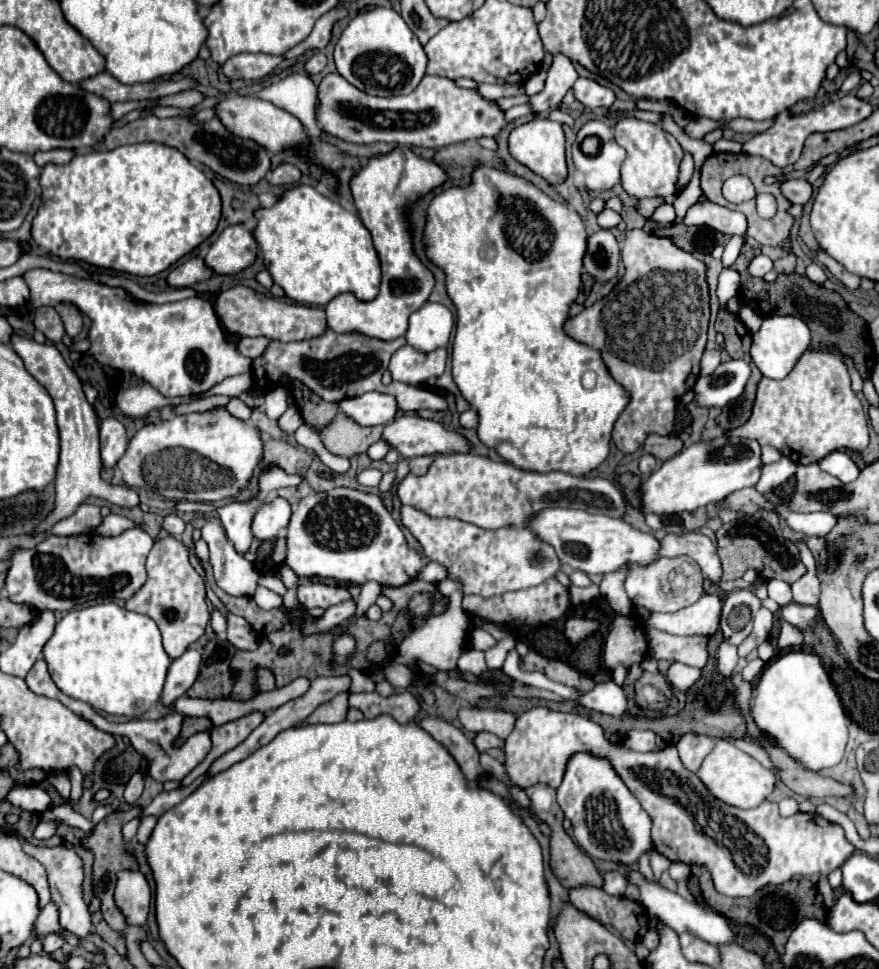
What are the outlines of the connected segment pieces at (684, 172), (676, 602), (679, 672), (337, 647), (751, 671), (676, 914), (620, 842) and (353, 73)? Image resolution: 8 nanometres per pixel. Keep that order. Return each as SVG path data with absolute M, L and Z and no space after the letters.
M684 153L684 159L682 159L682 165L680 165L680 179L678 179L678 185L680 185L680 191L686 189L686 185L690 183L694 175L694 161L692 161L692 155L690 153Z
M662 557L660 561L648 565L648 567L638 567L636 571L628 573L628 577L624 581L624 589L636 607L644 607L646 611L672 613L672 611L688 607L700 599L702 581L704 581L704 575L692 559L688 559L688 557L676 557L676 559Z
M672 663L666 677L668 677L668 683L672 685L672 689L688 691L692 687L692 683L700 677L700 669L684 665L684 663Z
M338 635L334 639L334 651L338 657L338 663L344 663L354 653L354 637L352 635Z
M760 659L750 661L750 663L744 667L744 671L742 671L742 679L744 679L744 681L752 681L752 679L762 671L762 667L764 667L764 663L762 663Z
M632 869L628 871L626 875L628 883L634 883L638 889L640 889L640 903L644 905L644 909L650 913L650 915L656 915L660 917L666 925L670 925L676 933L694 933L696 937L708 942L718 945L718 943L730 943L734 941L734 933L728 925L727 919L724 919L720 913L712 911L708 905L700 905L700 903L688 903L684 897L680 897L678 893L672 893L656 883L650 883L646 881L646 877Z
M572 753L562 785L558 787L558 805L566 819L572 821L574 837L578 845L592 857L612 863L634 865L640 853L652 849L650 817L640 807L630 789L616 777L616 769L604 761L604 757L592 757L592 753Z
M376 7L366 15L356 15L350 19L342 37L334 49L334 61L338 73L368 95L392 97L408 95L426 75L428 57L418 37L408 29L406 21L388 7Z

